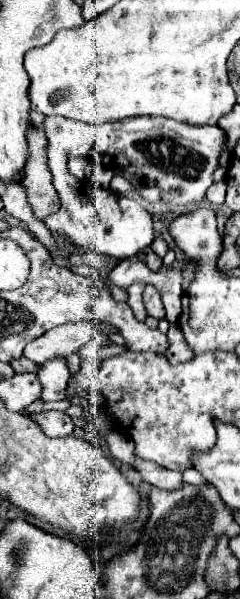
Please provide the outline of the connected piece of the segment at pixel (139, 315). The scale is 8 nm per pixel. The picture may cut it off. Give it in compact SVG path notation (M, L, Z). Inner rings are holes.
M138 282L138 284L132 284L130 288L128 288L128 306L132 308L132 312L134 312L134 316L136 316L136 320L140 320L140 322L144 322L146 320L146 308L144 308L144 304L142 304L142 292L144 292L144 282Z

